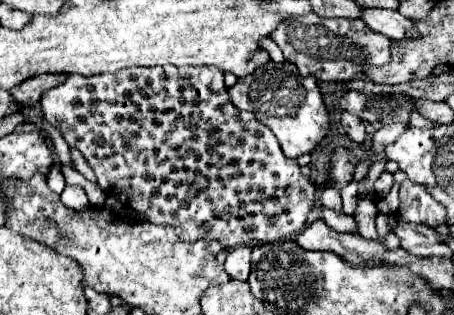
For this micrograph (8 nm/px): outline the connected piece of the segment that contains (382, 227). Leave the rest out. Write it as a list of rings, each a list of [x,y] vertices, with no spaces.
[[[378,213],[378,215],[376,217],[375,224],[376,224],[377,232],[378,232],[377,241],[379,241],[380,243],[382,243],[382,241],[384,241],[384,239],[386,238],[386,236],[389,232],[389,223],[391,221],[391,217],[393,217],[393,216],[387,215],[387,214],[382,214],[382,213]]]

